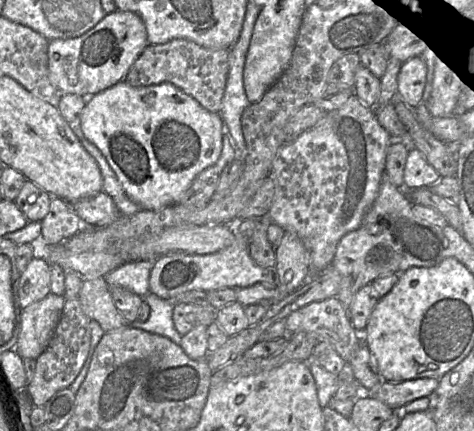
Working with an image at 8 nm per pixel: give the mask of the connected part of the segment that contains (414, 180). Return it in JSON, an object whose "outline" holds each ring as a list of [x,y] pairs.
{"outline":[[[414,147],[409,151],[404,170],[404,188],[413,190],[415,188],[437,183],[440,174],[427,162],[422,152]]]}

